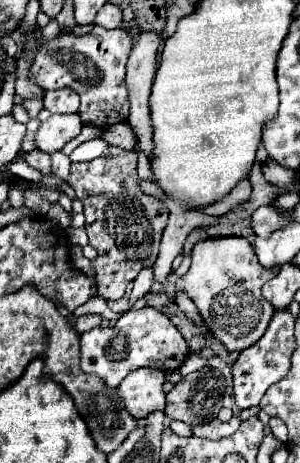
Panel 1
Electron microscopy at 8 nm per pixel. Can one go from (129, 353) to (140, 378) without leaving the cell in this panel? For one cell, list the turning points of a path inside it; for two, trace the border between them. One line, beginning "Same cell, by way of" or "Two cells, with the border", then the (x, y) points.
Two cells, with the border (116, 389), (121, 384), (121, 381), (129, 373), (135, 371), (135, 369), (155, 368), (165, 372)

